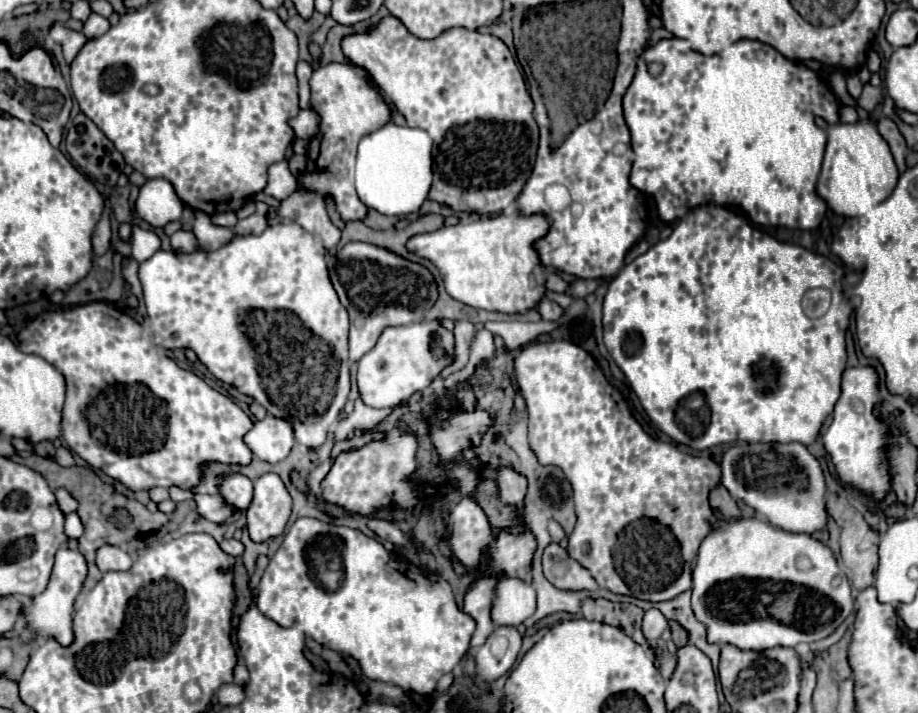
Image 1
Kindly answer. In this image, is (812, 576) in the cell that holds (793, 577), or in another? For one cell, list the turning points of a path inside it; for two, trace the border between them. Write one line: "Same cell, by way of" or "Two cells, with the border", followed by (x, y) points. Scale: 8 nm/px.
Same cell, by way of (803, 577)

